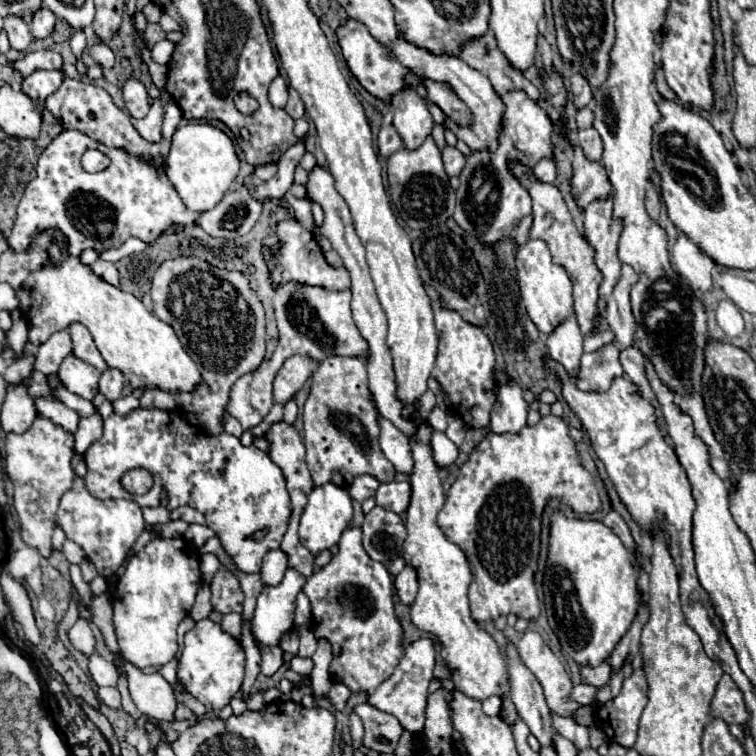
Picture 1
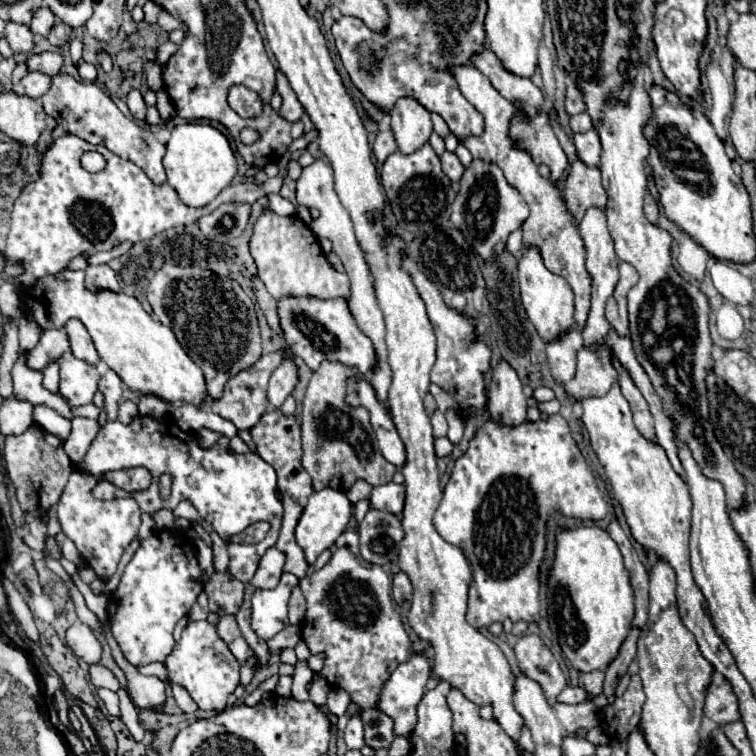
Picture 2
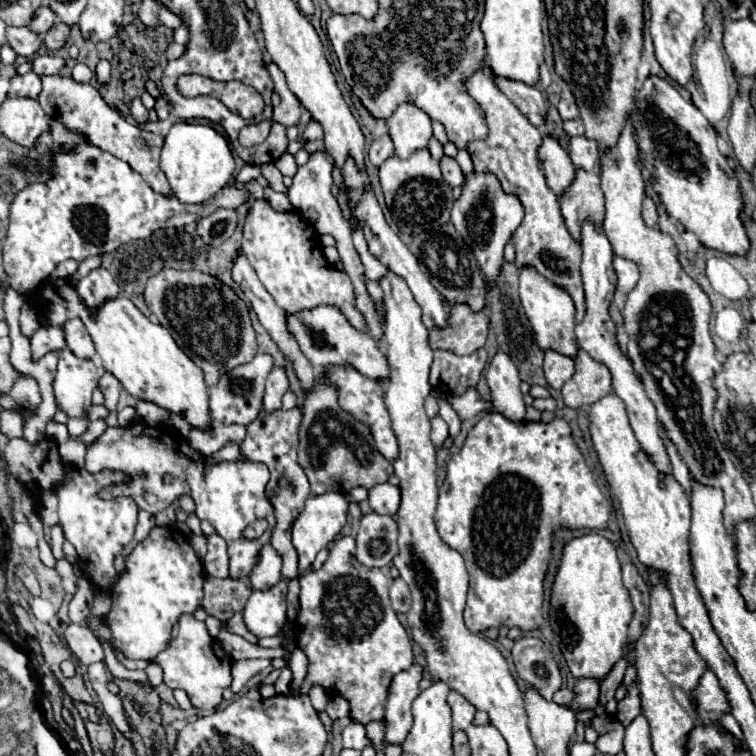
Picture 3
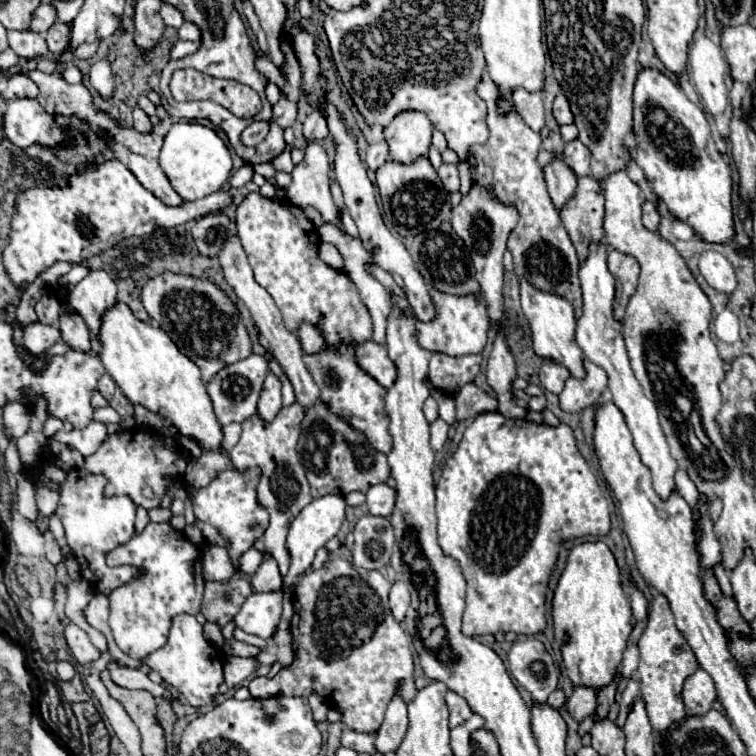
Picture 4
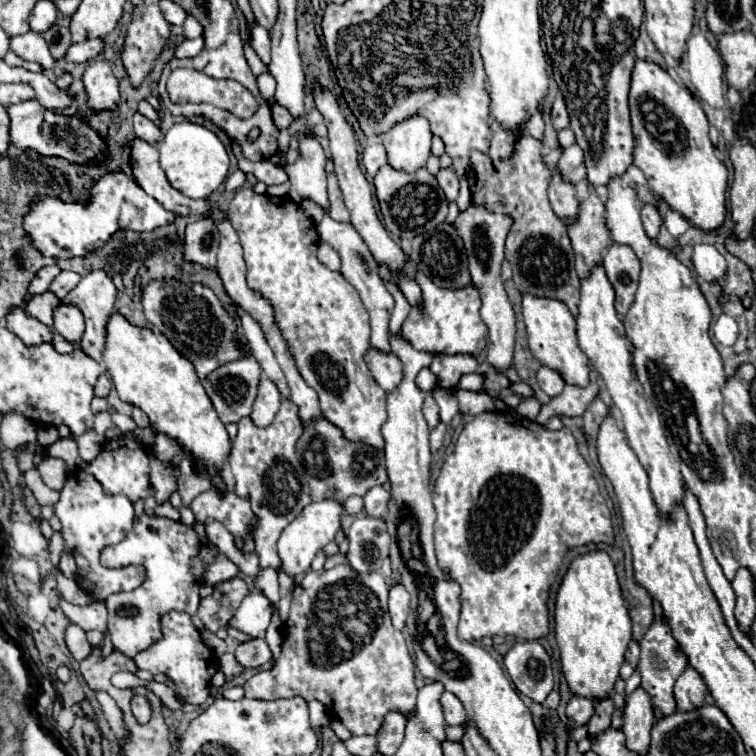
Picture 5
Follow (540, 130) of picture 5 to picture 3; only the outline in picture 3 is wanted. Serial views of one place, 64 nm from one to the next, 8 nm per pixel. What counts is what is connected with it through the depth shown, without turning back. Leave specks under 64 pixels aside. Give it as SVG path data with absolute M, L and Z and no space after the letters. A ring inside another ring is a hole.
M494 78L498 88L516 104L516 108L534 124L536 128L544 124L546 116L546 100L542 100L542 92L538 88L526 86L524 82L512 82L512 80L500 80Z

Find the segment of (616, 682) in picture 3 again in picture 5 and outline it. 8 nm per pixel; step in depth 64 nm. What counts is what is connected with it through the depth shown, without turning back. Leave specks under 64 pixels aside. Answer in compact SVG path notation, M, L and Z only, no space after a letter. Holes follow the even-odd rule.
M604 698L604 700L598 700L594 704L594 708L596 708L594 716L588 722L588 740L594 740L596 734L610 728L610 718L612 718L612 712L614 712L614 704L612 704L610 698Z

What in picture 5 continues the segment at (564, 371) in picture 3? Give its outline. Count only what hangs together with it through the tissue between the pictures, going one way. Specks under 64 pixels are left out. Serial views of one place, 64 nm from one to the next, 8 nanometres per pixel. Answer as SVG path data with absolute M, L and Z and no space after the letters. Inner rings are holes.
M540 368L538 370L538 384L540 384L542 392L548 394L550 398L558 396L564 390L564 380L560 380L560 374L552 372L550 368Z

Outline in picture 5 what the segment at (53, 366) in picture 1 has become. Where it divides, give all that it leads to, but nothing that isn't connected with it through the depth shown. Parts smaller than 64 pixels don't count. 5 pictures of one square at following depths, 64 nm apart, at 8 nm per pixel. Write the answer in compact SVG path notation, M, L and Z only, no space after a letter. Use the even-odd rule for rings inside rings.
M14 306L6 314L6 328L16 334L24 344L40 344L52 342L52 330L44 326L40 320L28 316L22 306Z

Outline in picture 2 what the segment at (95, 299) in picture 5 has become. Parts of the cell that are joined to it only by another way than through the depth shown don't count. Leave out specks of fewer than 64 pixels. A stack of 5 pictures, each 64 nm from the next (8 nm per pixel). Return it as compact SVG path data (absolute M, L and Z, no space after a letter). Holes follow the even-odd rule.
M100 264L100 266L88 266L86 268L86 280L84 280L86 288L90 292L100 292L100 290L112 290L112 292L120 292L116 274L112 272L110 266Z

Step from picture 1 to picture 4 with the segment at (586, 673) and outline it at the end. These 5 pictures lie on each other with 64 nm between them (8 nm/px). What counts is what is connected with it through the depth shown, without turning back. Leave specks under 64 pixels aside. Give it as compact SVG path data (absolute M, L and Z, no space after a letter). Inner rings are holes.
M578 686L568 700L568 712L576 722L582 722L586 716L592 716L596 710L596 690Z

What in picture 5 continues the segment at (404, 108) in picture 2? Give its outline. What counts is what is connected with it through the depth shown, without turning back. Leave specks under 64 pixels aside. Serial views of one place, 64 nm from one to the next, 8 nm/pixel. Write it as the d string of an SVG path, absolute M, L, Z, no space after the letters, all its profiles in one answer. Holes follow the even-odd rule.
M412 116L384 136L384 148L388 152L388 164L394 170L402 172L416 172L426 166L430 156L430 124L422 116Z

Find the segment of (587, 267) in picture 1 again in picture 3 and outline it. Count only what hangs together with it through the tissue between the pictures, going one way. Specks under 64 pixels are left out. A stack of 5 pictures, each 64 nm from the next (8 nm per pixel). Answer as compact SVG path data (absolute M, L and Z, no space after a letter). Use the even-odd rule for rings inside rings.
M476 72L466 80L470 96L482 106L488 120L488 140L476 140L468 144L468 152L474 162L474 172L492 172L502 184L506 194L518 196L524 206L524 222L514 230L510 242L516 250L514 264L518 268L530 266L542 274L548 282L564 288L576 306L576 322L584 318L584 288L580 280L580 256L582 248L572 240L564 218L560 216L560 202L552 196L552 190L546 186L544 174L540 172L538 148L542 144L542 134L538 128L528 124L528 118L504 96L496 86L494 78L482 72Z

